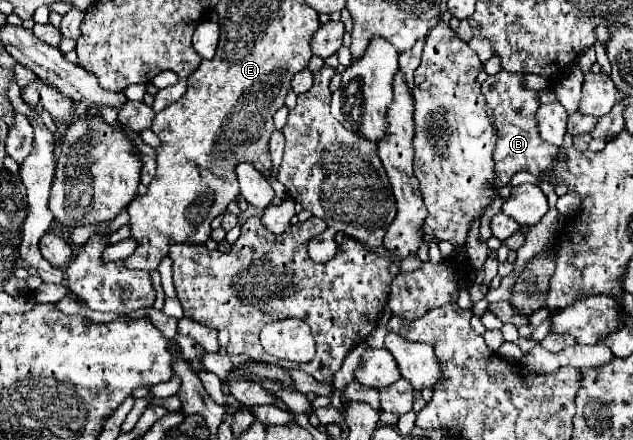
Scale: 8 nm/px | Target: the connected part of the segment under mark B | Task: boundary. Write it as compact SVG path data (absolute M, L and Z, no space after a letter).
M500 70L498 74L488 76L482 82L482 92L488 100L488 106L494 112L494 124L498 130L498 142L496 142L496 150L494 150L496 178L492 182L492 188L500 188L500 186L508 184L510 178L520 170L538 174L538 172L542 172L542 168L550 168L550 156L554 156L554 152L558 152L558 148L554 148L552 144L548 144L540 138L538 120L536 120L536 112L540 108L538 90L530 90L524 86L524 74L522 72L512 74L512 72Z

